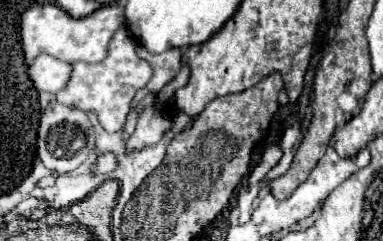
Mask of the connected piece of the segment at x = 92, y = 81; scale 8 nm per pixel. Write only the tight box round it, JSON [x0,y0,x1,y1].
[56,27,152,131]

